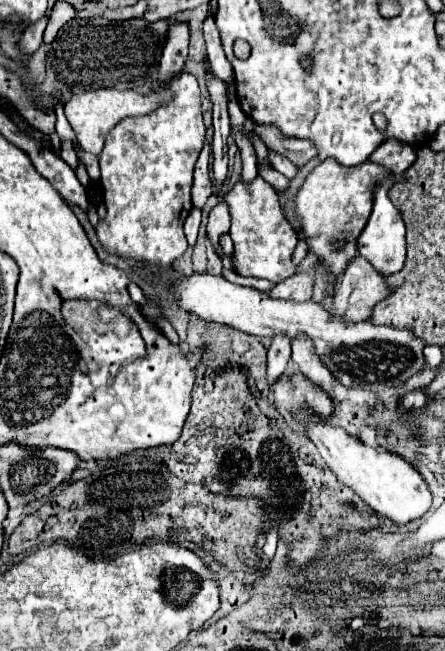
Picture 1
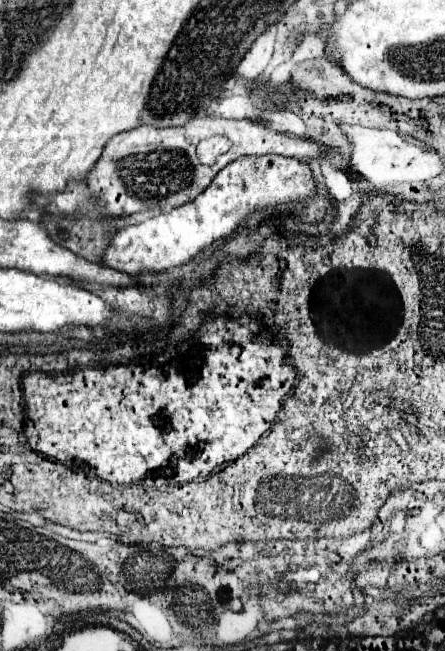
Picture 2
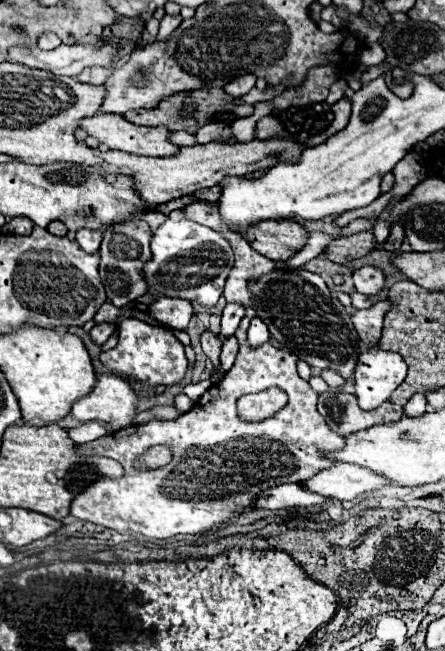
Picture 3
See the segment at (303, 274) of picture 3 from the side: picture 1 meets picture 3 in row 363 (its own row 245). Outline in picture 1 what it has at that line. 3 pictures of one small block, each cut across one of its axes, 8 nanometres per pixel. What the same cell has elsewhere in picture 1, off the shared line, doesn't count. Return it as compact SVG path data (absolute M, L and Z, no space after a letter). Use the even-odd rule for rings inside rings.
M324 160L306 176L302 188L296 192L292 200L296 222L304 234L304 242L308 244L308 252L318 256L320 264L328 272L330 282L326 286L326 292L334 288L332 282L338 280L338 276L356 256L356 240L370 216L370 192L374 190L374 184L380 184L386 178L394 176L372 162L346 168L336 160Z

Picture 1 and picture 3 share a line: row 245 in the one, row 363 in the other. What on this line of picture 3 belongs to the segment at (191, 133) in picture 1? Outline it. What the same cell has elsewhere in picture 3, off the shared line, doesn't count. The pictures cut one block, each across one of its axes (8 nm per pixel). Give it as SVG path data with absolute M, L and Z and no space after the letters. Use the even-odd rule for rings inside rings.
M128 318L128 320L120 322L118 346L101 352L100 362L112 374L124 376L126 380L130 380L142 388L154 388L158 384L164 384L164 386L180 384L186 374L186 368L188 368L188 362L184 356L184 344L168 328L150 326L136 318Z

